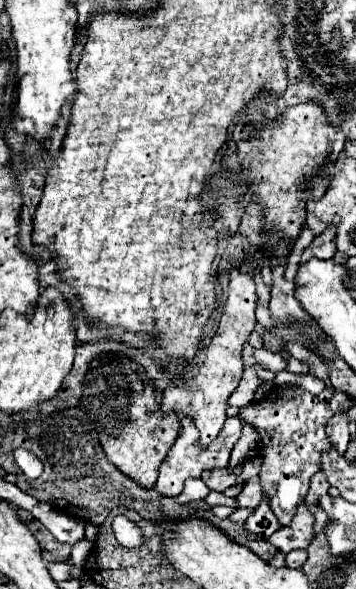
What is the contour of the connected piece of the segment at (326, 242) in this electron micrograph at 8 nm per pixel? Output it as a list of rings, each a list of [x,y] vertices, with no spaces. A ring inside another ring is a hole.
[[[328,227],[322,235],[314,237],[314,241],[304,249],[300,263],[306,263],[310,257],[316,257],[316,253],[332,253],[332,257],[334,257],[336,255],[334,235],[336,235],[336,229],[334,227]]]

